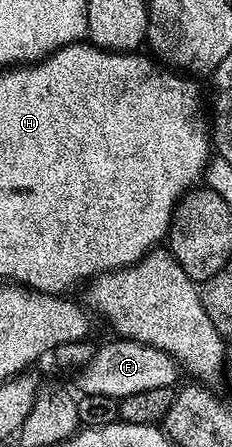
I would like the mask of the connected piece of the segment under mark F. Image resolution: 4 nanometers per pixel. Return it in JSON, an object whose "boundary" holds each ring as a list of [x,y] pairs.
{"boundary":[[[113,339],[113,342],[96,350],[93,360],[80,370],[82,394],[85,397],[112,397],[122,399],[136,395],[141,391],[154,390],[157,387],[174,388],[178,384],[177,376],[182,376],[183,370],[177,360],[167,351],[159,347],[144,345],[138,341]]]}

